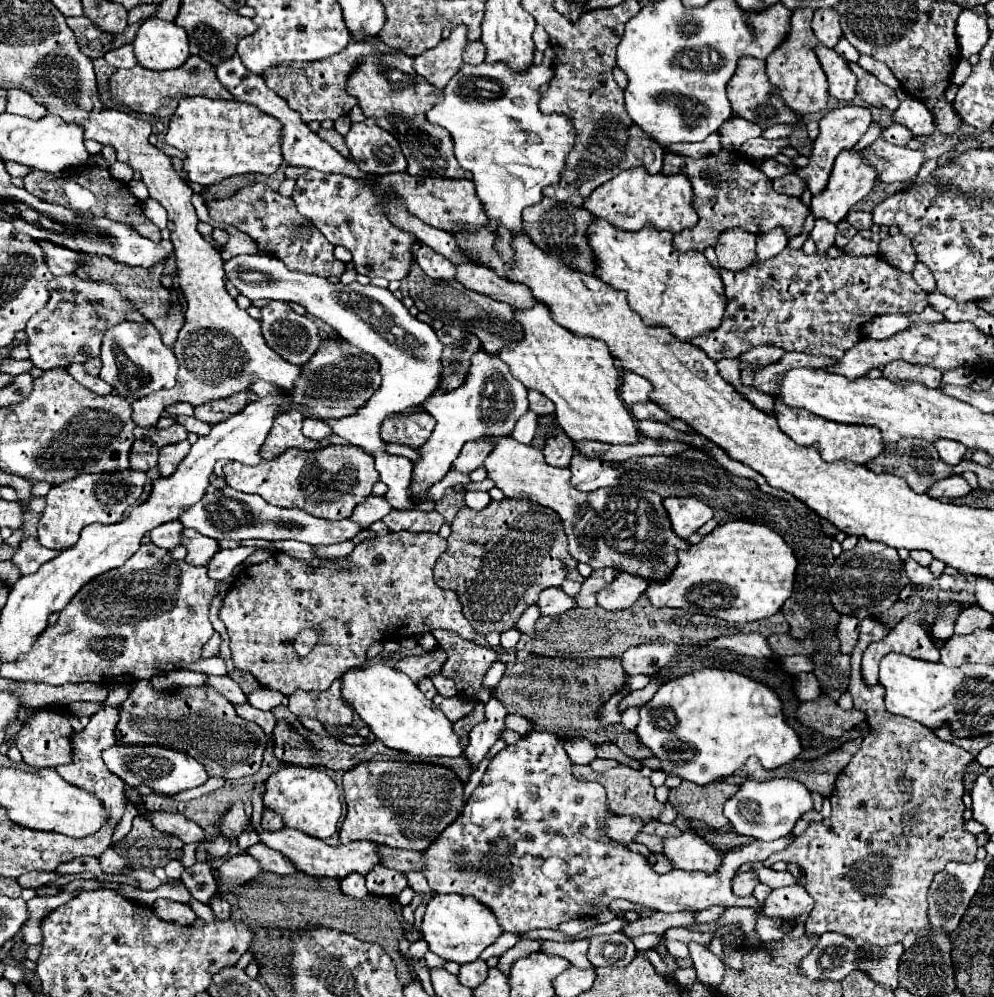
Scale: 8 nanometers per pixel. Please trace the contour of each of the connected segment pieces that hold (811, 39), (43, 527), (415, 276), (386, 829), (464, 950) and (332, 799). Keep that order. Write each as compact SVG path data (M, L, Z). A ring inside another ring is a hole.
M800 7L800 9L792 11L788 37L766 59L766 73L768 73L770 81L780 89L784 103L798 115L822 111L828 101L828 81L824 77L822 65L814 53L818 41L810 27L812 17L814 17L814 9L810 9L810 7Z
M128 469L128 471L116 471L116 473L74 477L72 481L66 481L62 485L54 485L50 489L50 493L46 495L46 509L44 509L42 519L38 523L40 545L60 553L60 551L76 545L80 531L86 525L120 523L126 507L136 503L136 499L140 497L144 481L146 481L144 471Z
M412 263L412 269L406 279L408 279L410 297L414 299L414 305L420 311L428 313L432 319L438 319L446 325L456 325L464 331L474 333L482 341L482 347L486 347L486 351L490 353L498 353L500 347L504 349L512 343L518 343L524 337L522 325L514 317L516 309L508 303L500 303L492 297L466 289L458 281L436 281L432 277L426 277L426 273L416 263Z
M370 761L352 767L342 777L348 807L340 827L340 843L368 839L398 849L424 851L462 811L464 783L442 765L406 761Z
M436 895L426 905L426 913L424 913L424 921L422 921L422 935L424 935L424 941L430 945L430 951L434 951L442 959L450 959L460 965L472 963L502 933L504 933L504 929L500 927L492 909L488 909L484 903L476 901L474 897Z
M282 765L266 781L262 793L264 809L272 809L282 815L284 825L298 829L306 835L326 839L336 833L338 821L342 815L342 803L336 789L336 783L318 767L300 767L300 765Z

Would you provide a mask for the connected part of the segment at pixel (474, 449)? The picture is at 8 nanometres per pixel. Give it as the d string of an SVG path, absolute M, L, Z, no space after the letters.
M476 439L476 441L468 441L460 455L456 457L456 461L452 463L452 471L460 471L460 473L472 473L474 469L478 469L484 463L484 457L488 455L488 449L492 449L492 441L490 439Z

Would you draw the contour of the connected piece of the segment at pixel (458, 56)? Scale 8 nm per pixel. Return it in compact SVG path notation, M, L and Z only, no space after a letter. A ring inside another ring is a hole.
M456 25L448 39L442 39L436 47L414 57L414 69L416 73L424 75L428 83L438 89L444 89L464 65L462 53L468 45L468 29L464 29L464 25Z

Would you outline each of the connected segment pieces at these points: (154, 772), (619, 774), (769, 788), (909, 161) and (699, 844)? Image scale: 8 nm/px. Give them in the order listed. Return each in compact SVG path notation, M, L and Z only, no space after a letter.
M116 743L108 749L102 751L106 767L116 773L120 779L124 779L126 785L130 787L150 787L156 793L162 795L176 795L180 791L192 789L208 781L204 765L200 765L194 757L188 757L186 753L180 753L176 749L168 747L158 747L158 745L126 745L126 743Z
M572 765L572 773L586 781L602 783L608 793L608 805L612 805L612 811L618 815L638 815L644 821L652 821L652 819L658 819L658 815L664 809L664 803L660 803L654 797L654 785L650 783L650 779L644 777L638 769L632 769L628 765L616 765L614 769L604 773L596 773L590 765Z
M746 779L740 785L738 793L732 795L724 803L724 815L730 819L736 833L748 835L748 837L754 837L760 841L774 841L778 837L792 833L792 827L794 827L794 813L792 813L794 801L792 799L796 799L796 795L792 795L790 791L802 791L802 813L812 809L810 791L800 781L794 781L794 779L770 779L770 781Z
M878 139L864 149L864 161L872 161L872 165L876 165L880 181L884 183L910 183L916 179L926 157L924 151L912 151L908 147L898 147Z
M684 833L680 837L664 839L664 855L674 863L676 869L714 873L722 865L722 853L716 851L698 835Z

